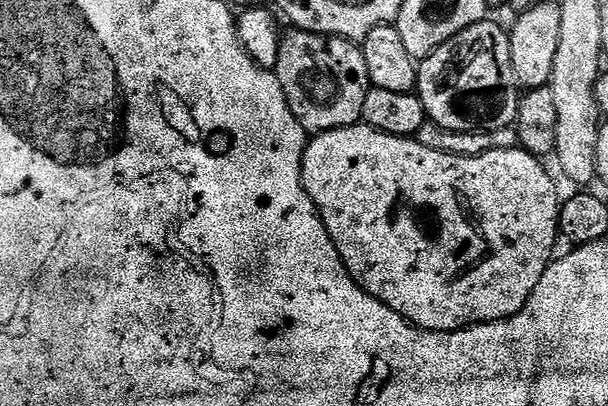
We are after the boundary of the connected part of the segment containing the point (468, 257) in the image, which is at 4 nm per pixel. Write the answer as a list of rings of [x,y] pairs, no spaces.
[[[361,122],[352,124],[346,130],[321,132],[309,139],[302,162],[302,182],[320,209],[326,230],[331,234],[342,262],[348,267],[349,274],[359,288],[390,306],[390,310],[399,316],[405,316],[409,324],[428,332],[456,332],[460,328],[492,324],[495,320],[506,320],[518,314],[538,286],[540,276],[546,274],[550,263],[548,252],[555,250],[558,241],[558,199],[555,182],[548,180],[547,174],[540,172],[536,164],[539,163],[534,162],[533,157],[520,146],[497,146],[483,156],[450,156],[433,148],[421,148],[416,138],[389,138],[385,132],[373,132],[370,125]]]

